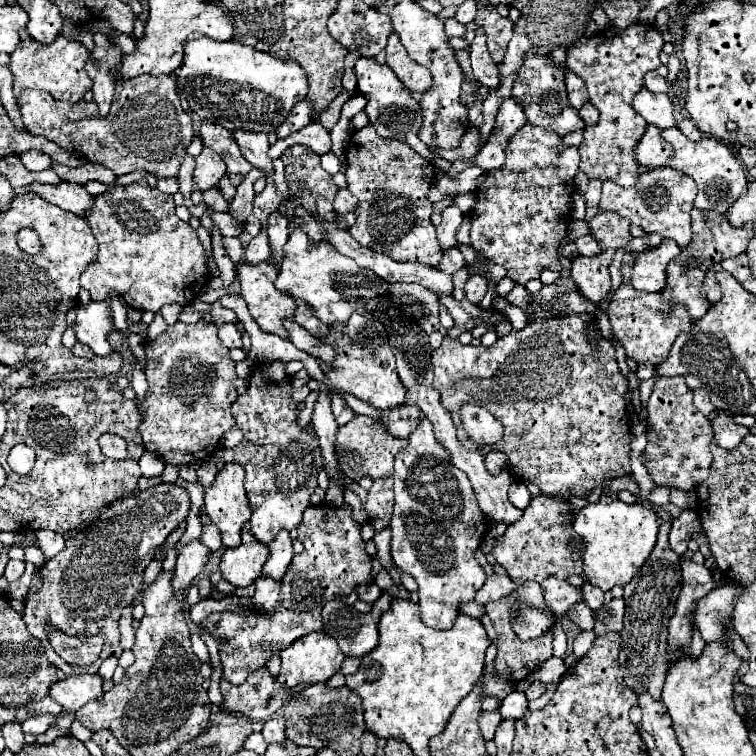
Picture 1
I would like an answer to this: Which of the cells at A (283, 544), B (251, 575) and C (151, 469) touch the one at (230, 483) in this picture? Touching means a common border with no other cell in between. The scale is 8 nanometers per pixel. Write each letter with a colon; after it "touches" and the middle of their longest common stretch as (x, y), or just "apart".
A: apart
B: touches (240, 539)
C: apart

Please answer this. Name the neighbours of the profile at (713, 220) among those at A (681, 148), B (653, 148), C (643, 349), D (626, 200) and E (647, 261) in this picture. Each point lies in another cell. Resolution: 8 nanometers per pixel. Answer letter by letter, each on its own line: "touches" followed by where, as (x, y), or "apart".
A: touches (708, 209)
B: apart
C: touches (676, 304)
D: touches (690, 228)
E: touches (666, 268)

